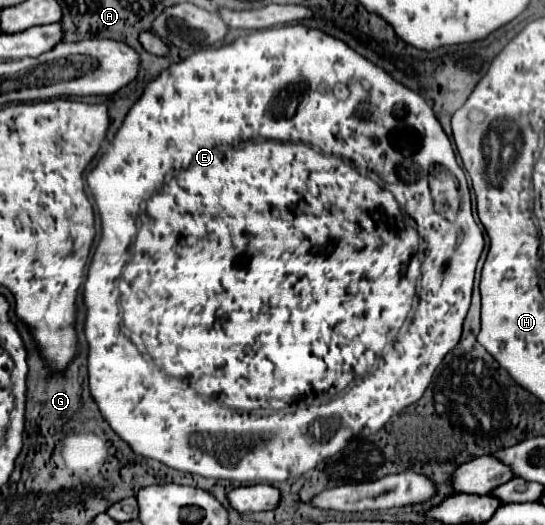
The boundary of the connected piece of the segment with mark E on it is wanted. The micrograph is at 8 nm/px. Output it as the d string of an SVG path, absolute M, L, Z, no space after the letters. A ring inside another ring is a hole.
M296 23L296 25L284 25L284 27L270 27L270 29L262 29L262 31L254 31L254 33L250 33L250 35L244 35L244 37L240 37L240 39L236 39L236 41L234 41L234 43L230 43L230 45L224 45L224 47L218 47L218 49L202 49L202 51L198 51L198 53L194 53L194 55L192 55L192 57L188 57L188 59L186 59L186 61L182 61L182 63L176 63L176 65L172 65L172 67L170 67L170 69L166 69L166 71L162 71L162 73L160 73L160 77L158 77L158 79L154 79L154 81L150 81L150 83L148 83L148 85L146 85L146 89L144 89L144 95L142 95L142 97L140 97L140 99L138 99L138 101L136 101L136 105L134 105L134 107L132 107L132 109L130 109L130 111L128 111L128 115L126 115L126 119L124 119L124 125L122 125L122 127L120 127L120 129L118 129L118 133L116 133L116 135L114 135L114 139L112 139L112 141L110 141L110 145L108 145L108 149L106 149L106 153L104 153L104 155L102 155L102 159L100 159L100 163L98 163L98 165L96 165L96 169L94 169L94 171L92 171L92 173L90 173L90 175L88 175L88 185L90 185L90 189L92 189L92 193L94 193L94 199L96 199L96 205L100 205L100 217L102 217L102 241L100 241L100 245L98 245L98 249L96 249L96 253L94 253L94 259L92 259L92 265L90 265L90 269L88 269L88 279L86 279L86 283L84 283L84 303L86 303L86 307L88 307L88 313L86 313L86 325L84 325L84 329L86 329L86 339L88 339L88 343L90 343L90 355L88 355L88 371L90 371L90 393L92 393L92 397L94 397L94 399L96 399L96 403L98 403L98 409L100 409L100 413L102 413L102 417L104 417L104 419L106 419L106 421L108 421L108 423L110 423L110 427L112 427L112 429L114 429L114 431L116 431L116 433L118 433L118 435L120 435L120 437L122 437L122 439L124 439L124 441L126 441L126 443L128 443L128 445L130 445L130 447L132 447L132 449L134 449L134 453L138 453L138 455L144 455L144 457L150 457L150 459L156 459L156 461L162 461L162 463L164 463L164 465L168 465L168 467L172 467L172 469L180 469L180 471L188 471L188 473L198 473L198 475L202 475L202 477L214 477L214 479L234 479L234 481L250 481L250 483L276 483L276 481L286 481L286 479L288 479L288 477L298 477L298 475L304 475L304 473L306 473L306 471L308 471L308 469L314 469L314 467L316 467L316 465L318 465L318 463L320 463L320 461L322 461L322 459L326 459L326 457L330 457L330 455L334 455L334 453L338 453L338 451L340 451L340 449L344 449L344 447L346 447L346 443L348 443L348 441L350 441L350 439L352 439L352 437L354 437L354 435L372 435L372 433L376 433L376 431L380 431L380 429L382 429L382 427L384 427L384 425L386 425L386 423L388 423L388 421L390 421L390 417L392 417L392 415L396 415L396 413L398 413L398 411L402 411L402 409L404 409L404 407L408 407L408 405L412 405L412 403L414 403L414 401L418 401L418 399L420 399L420 397L422 397L422 393L424 393L424 391L426 391L426 387L428 387L428 383L430 383L430 381L432 381L432 375L434 375L434 371L436 371L436 367L438 367L438 365L440 365L440 363L442 363L442 359L444 359L444 355L446 355L446 353L448 353L448 351L450 351L450 349L454 349L454 347L456 347L456 343L458 343L458 341L460 341L460 333L462 333L462 321L464 321L464 317L466 317L466 313L468 313L468 307L470 307L470 295L472 295L472 283L474 283L474 269L476 269L476 263L478 263L478 257L480 257L480 253L482 253L482 249L484 249L484 235L482 235L482 231L480 231L480 227L478 227L478 225L476 225L476 221L474 221L474 217L472 217L472 209L470 209L470 191L468 191L468 185L466 185L466 177L464 177L464 171L462 171L462 169L460 169L460 167L458 167L458 163L456 163L456 157L454 157L454 151L452 151L452 145L450 145L450 141L448 141L448 137L446 137L446 133L444 133L444 129L442 129L442 127L440 127L440 123L438 123L438 119L436 119L436 117L434 117L434 111L432 111L432 107L430 107L430 105L428 105L428 103L426 103L426 101L424 101L424 99L422 99L422 97L420 97L420 95L418 95L418 93L414 93L414 91L410 91L410 89L408 89L408 87L404 87L404 85L400 85L400 83L398 83L398 81L394 81L394 79L392 79L392 77L390 77L390 75L388 75L388 73L386 73L386 71L382 71L382 69L380 69L380 67L376 67L376 65L374 65L374 63L370 63L370 61L368 61L368 59L364 59L364 57L362 57L362 55L358 55L358 53L356 53L356 51L352 51L352 49L350 49L350 47L348 47L348 45L346 45L346 43L344 43L344 41L340 41L340 39L336 39L336 37L330 37L330 35L326 35L326 33L322 33L322 31L320 31L320 29L308 29L308 27L304 27L304 25L298 25L298 23ZM340 81L346 81L346 85L348 85L348 89L350 89L350 97L348 97L348 99L346 99L346 101L338 101L338 99L336 99L336 97L334 97L334 93L332 93L332 87L334 87L334 85L336 85L336 83L340 83ZM368 173L374 173L374 177L378 177L378 181L382 181L382 185L390 185L390 181L402 181L402 185L406 185L406 209L410 209L410 217L414 217L414 225L418 225L418 237L422 237L422 249L418 249L418 243L408 243L408 227L406 227L406 223L404 223L404 219L402 219L402 215L400 215L400 211L398 211L398 205L396 205L396 199L394 199L394 197L392 197L392 193L390 193L390 191L386 191L386 189L382 189L382 187L380 187L380 185L378 185L378 183L376 183L376 181L374 181L374 179L372 179L372 177L370 177L370 175L368 175ZM190 239L194 239L194 243L192 243L192 245L190 245L190 243L188 243L188 241L190 241ZM416 251L420 251L420 253L422 253L422 277L420 277L420 259L418 259L418 257L416 257L416 255L414 255L414 253L416 253ZM418 277L420 277L420 293L418 293L418 305L416 305L416 315L414 315L414 319L412 319L412 323L410 323L410 329L408 329L408 331L406 331L406 333L404 333L404 335L400 335L400 337L398 337L398 333L400 333L400 327L402 327L402 325L404 325L404 321L406 321L406 317L408 317L408 313L410 313L410 309L412 309L412 301L414 301L414 297L416 297L416 283L418 283ZM386 345L392 345L392 347L390 347L390 349L388 349L388 351L386 351L386 353L384 353L384 347L386 347ZM298 405L302 405L302 407L304 407L304 409L308 409L308 415L296 415L296 413L294 413L294 411L296 411L296 407L298 407ZM256 409L260 409L260 411L272 411L272 413L274 413L274 415L258 415L258 413L254 413L254 411L256 411Z

